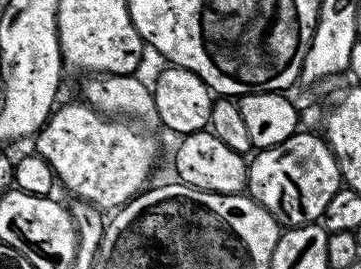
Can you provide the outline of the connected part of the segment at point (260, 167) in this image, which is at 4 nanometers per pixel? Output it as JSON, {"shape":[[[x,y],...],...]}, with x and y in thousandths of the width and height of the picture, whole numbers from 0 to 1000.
{"shape":[[[825,487],[776,539],[709,558],[704,576],[706,595],[698,587],[684,613],[681,721],[795,844],[842,844],[850,829],[884,829],[900,792],[900,762],[911,762],[911,732],[922,732],[922,717],[934,717],[945,691],[939,606],[903,520],[892,506]]]}

